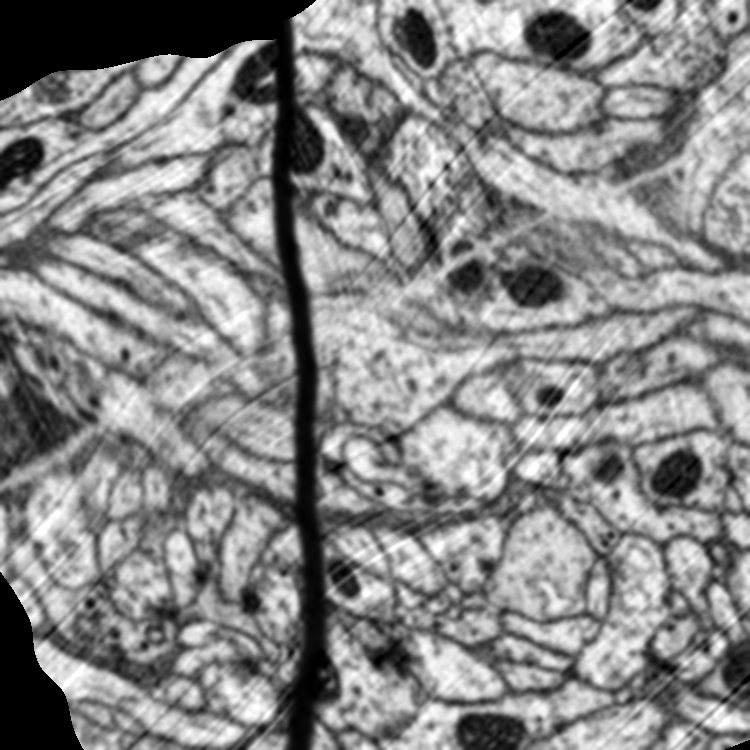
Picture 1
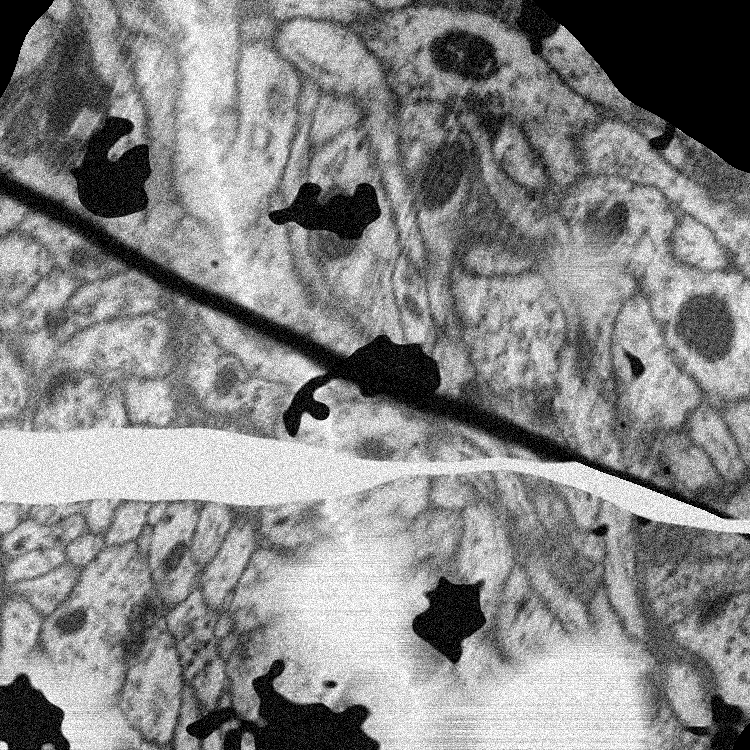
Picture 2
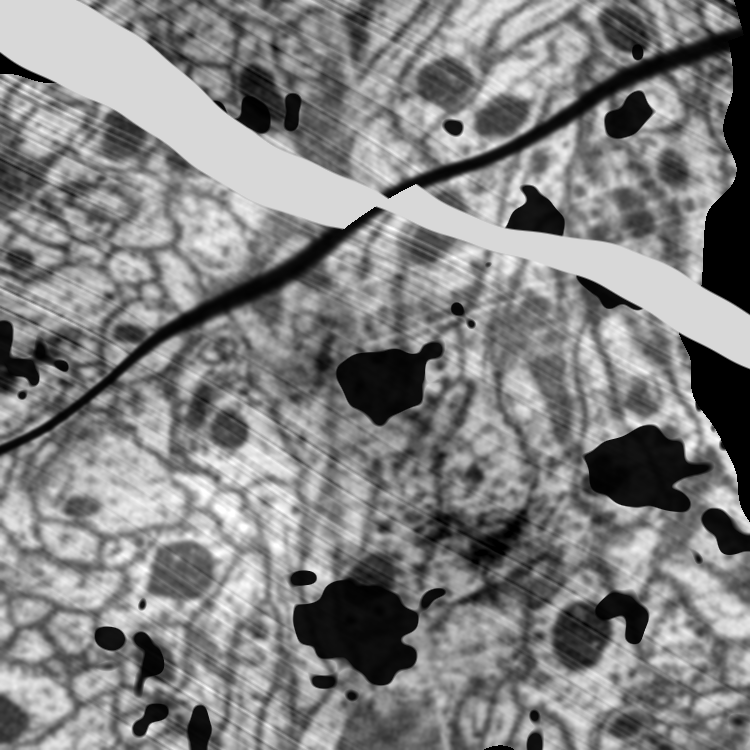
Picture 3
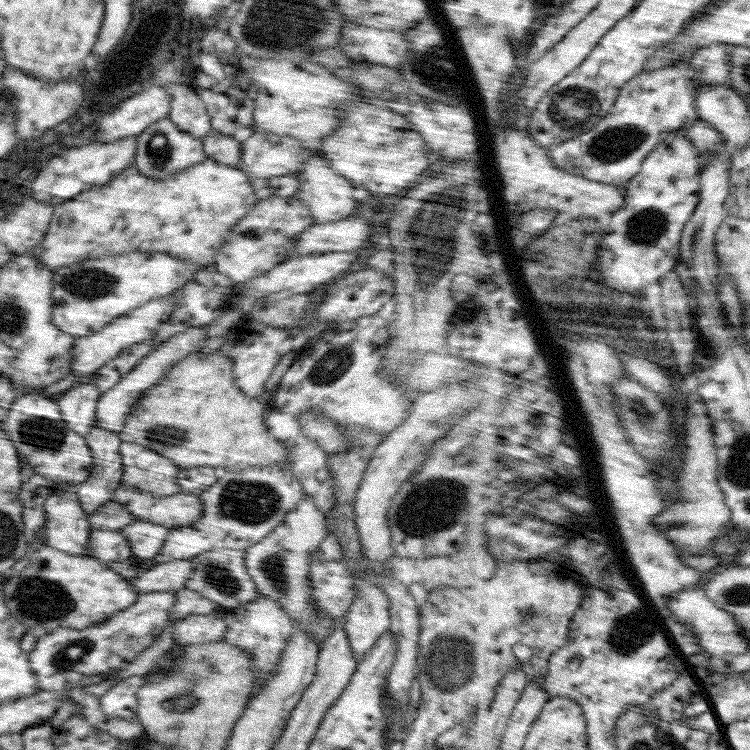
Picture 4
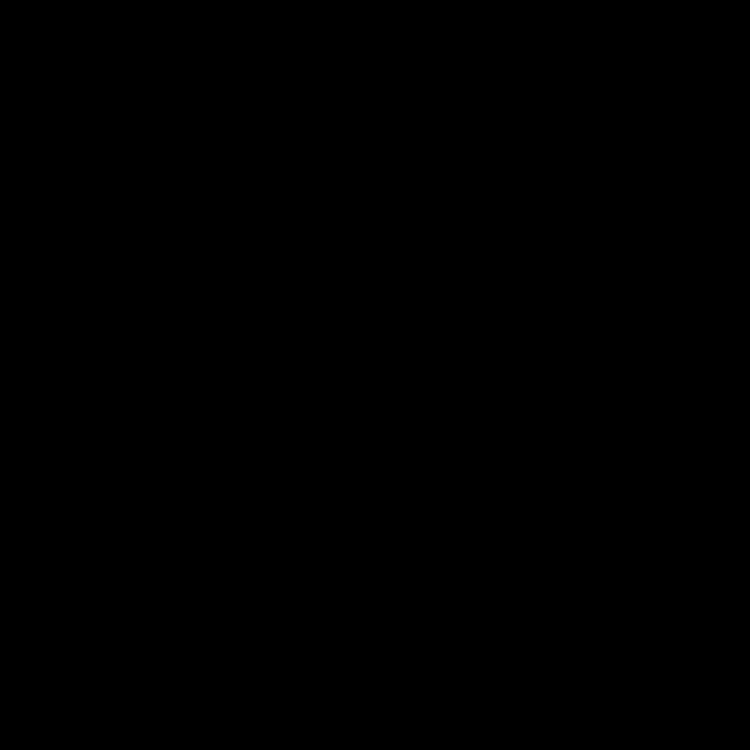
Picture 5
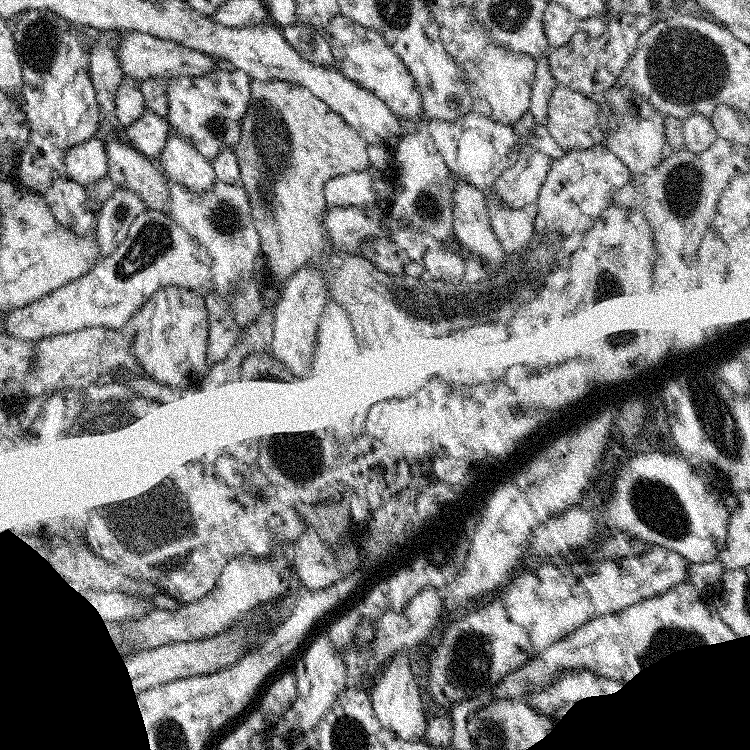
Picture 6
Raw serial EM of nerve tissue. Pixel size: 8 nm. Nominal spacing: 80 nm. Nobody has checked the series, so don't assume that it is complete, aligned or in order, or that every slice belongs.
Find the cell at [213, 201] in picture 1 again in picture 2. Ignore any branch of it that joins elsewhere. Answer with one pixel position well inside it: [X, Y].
[331, 115]

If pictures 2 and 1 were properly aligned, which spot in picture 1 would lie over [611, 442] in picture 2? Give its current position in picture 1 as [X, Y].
[573, 177]

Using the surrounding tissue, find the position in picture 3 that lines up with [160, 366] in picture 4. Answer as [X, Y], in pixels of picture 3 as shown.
[71, 437]

